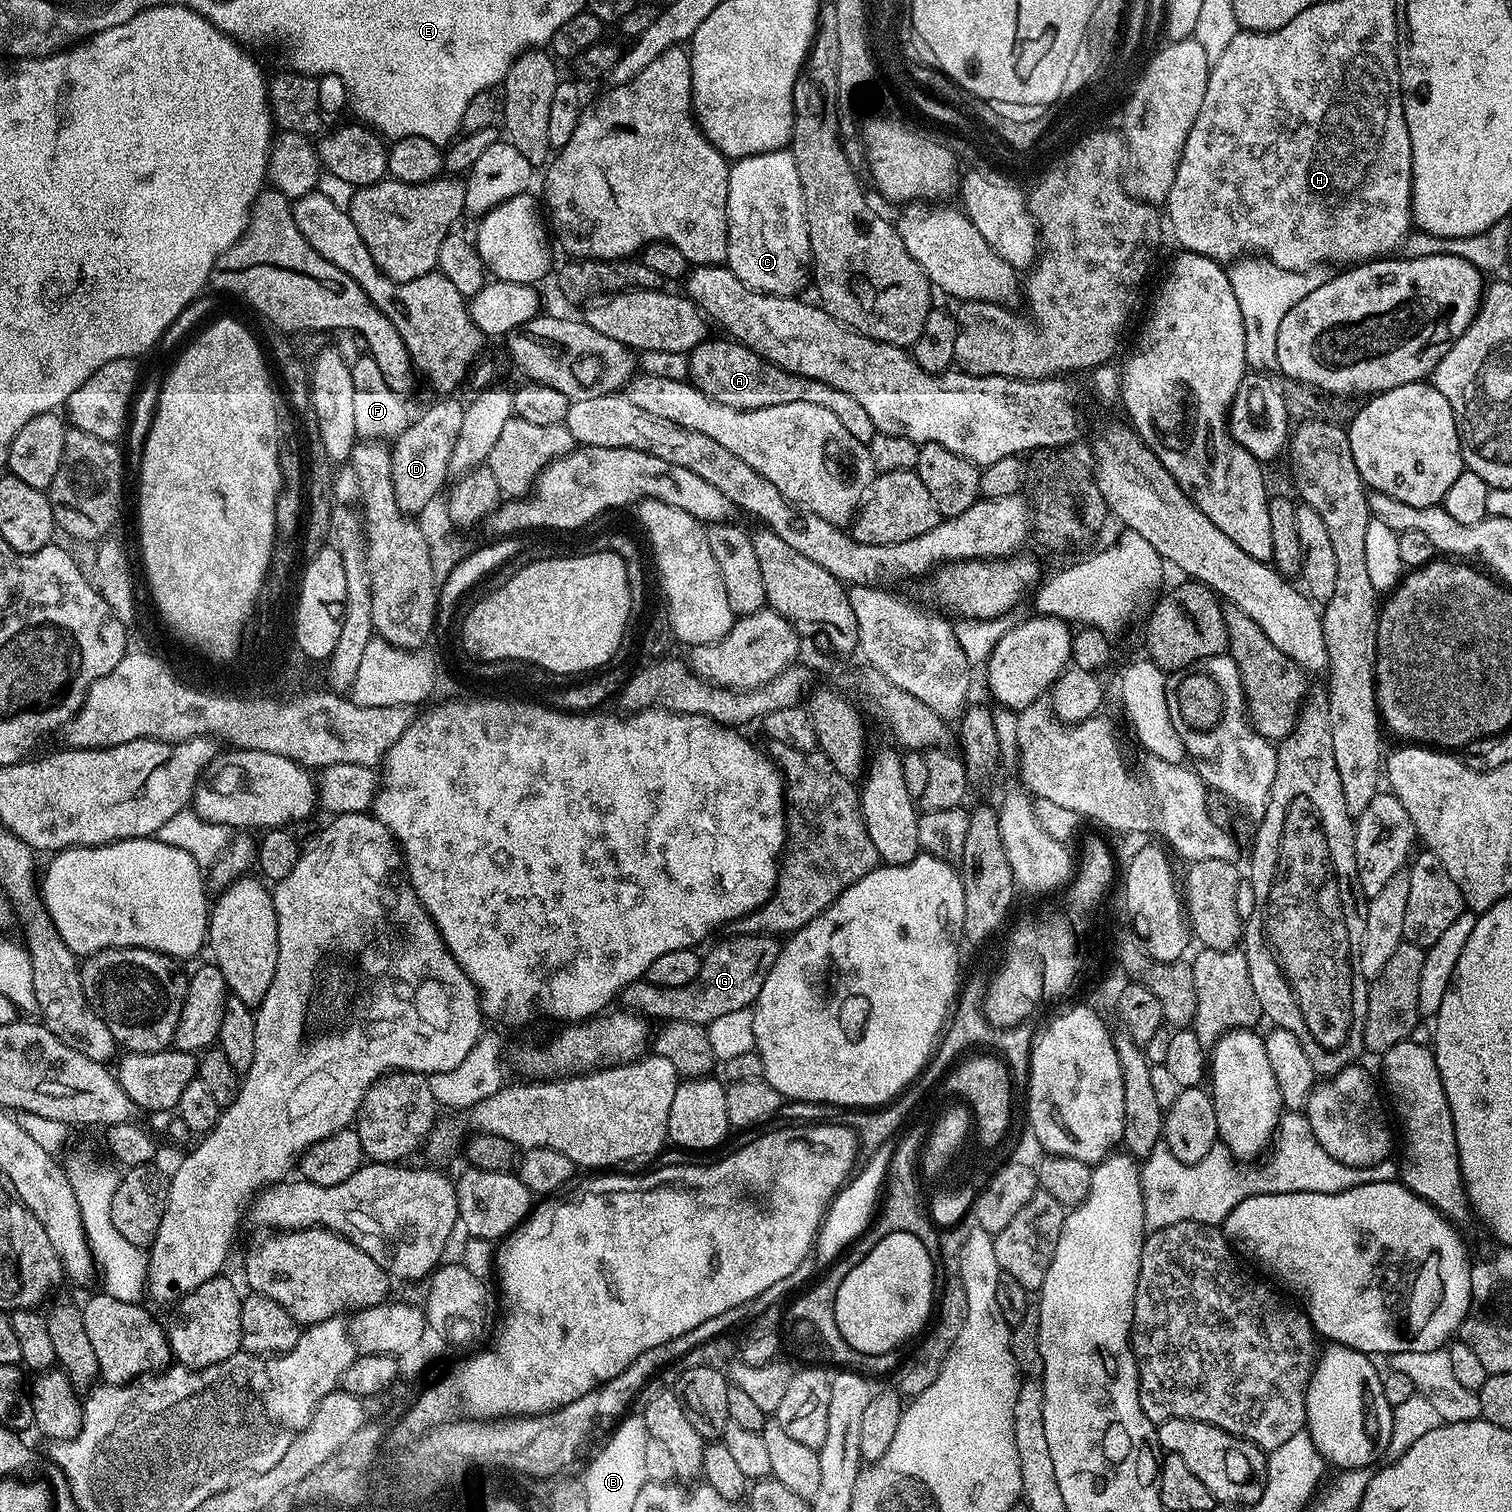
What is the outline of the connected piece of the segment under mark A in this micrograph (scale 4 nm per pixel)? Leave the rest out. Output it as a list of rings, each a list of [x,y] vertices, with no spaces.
[[[709,338],[692,349],[688,359],[688,370],[691,383],[695,384],[702,394],[713,396],[726,406],[734,406],[742,410],[754,410],[766,406],[782,406],[786,402],[814,402],[814,406],[826,406],[858,438],[858,442],[869,444],[877,436],[877,430],[870,414],[852,395],[842,390],[834,390],[834,386],[826,386],[817,380],[805,376],[795,376],[777,364],[771,364],[757,352],[751,352],[744,344],[738,344],[731,338],[715,340]]]

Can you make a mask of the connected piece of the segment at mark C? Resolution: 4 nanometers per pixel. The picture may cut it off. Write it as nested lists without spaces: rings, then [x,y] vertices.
[[[790,150],[779,152],[763,152],[757,156],[747,156],[735,161],[728,169],[728,259],[726,267],[755,292],[768,292],[772,296],[790,296],[793,298],[801,295],[800,291],[810,284],[810,269],[813,267],[812,247],[810,246],[810,234],[808,233],[808,219],[806,218],[806,206],[802,194],[802,182],[798,178],[798,166],[794,162],[794,154]]]

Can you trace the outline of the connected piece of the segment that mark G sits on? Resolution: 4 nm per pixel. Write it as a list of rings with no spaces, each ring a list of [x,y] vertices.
[[[732,934],[729,940],[724,940],[717,948],[710,949],[708,956],[706,952],[700,961],[698,974],[686,986],[663,988],[661,984],[651,984],[647,978],[641,978],[620,991],[619,1007],[652,1022],[681,1020],[710,1025],[714,1018],[722,1018],[722,1014],[751,1008],[756,1003],[762,990],[762,982],[766,982],[766,974],[770,974],[781,947],[781,941],[775,936]]]

